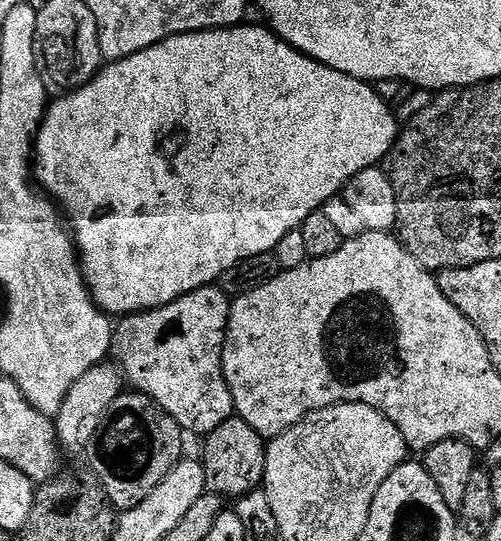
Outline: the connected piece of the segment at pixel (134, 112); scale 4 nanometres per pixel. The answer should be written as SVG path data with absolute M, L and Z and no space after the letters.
M236 26L234 28L220 28L213 32L190 32L169 38L165 42L157 42L157 46L149 46L149 50L141 50L124 60L116 60L108 63L99 69L90 82L81 86L76 92L65 96L60 96L48 107L47 115L43 117L43 125L39 128L37 137L37 180L41 185L42 191L50 199L54 200L61 209L66 223L69 225L74 238L75 246L79 254L79 263L83 266L83 276L87 280L87 288L95 300L95 304L105 313L115 318L132 316L135 312L148 312L151 308L164 308L169 302L181 298L198 288L205 288L214 285L225 274L225 270L233 270L237 262L245 258L260 256L266 252L274 253L277 242L285 238L285 234L296 231L309 218L309 214L320 211L329 198L340 195L343 187L350 182L361 170L374 168L382 165L391 155L391 148L395 145L395 138L401 131L400 121L393 111L392 105L386 104L377 93L374 87L368 81L358 80L349 74L341 74L341 70L333 70L321 62L317 62L312 56L304 56L303 53L286 44L281 37L276 36L270 27L249 28L246 26Z

